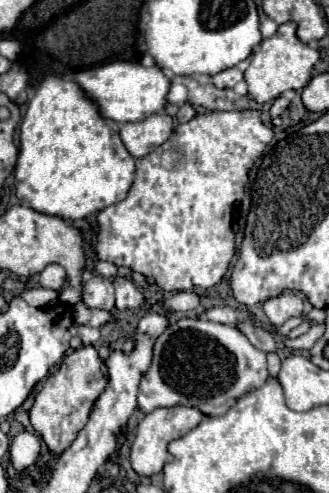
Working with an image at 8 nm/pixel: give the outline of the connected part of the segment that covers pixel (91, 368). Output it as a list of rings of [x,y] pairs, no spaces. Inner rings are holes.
[[[82,346],[66,354],[54,374],[50,374],[42,390],[34,396],[34,404],[30,408],[30,424],[46,442],[52,456],[60,456],[84,428],[86,418],[96,402],[96,398],[104,392],[108,384],[108,368],[98,356],[94,346]]]

